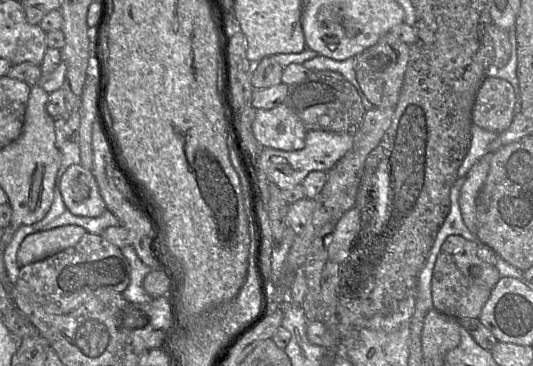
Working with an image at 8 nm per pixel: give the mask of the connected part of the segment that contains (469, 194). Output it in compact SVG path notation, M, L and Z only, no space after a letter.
M488 153L472 166L465 177L460 178L459 207L465 225L474 234L477 234L476 201L485 183L491 158L492 153Z

